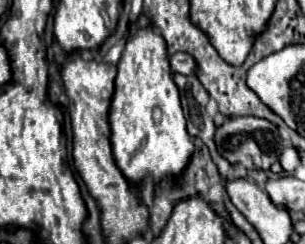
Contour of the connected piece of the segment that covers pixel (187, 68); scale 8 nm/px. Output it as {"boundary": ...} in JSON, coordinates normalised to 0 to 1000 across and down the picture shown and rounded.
{"boundary":[[[574,217],[574,225],[561,225],[561,283],[567,283],[567,299],[633,307],[633,299],[646,299],[646,250],[620,217]]]}

